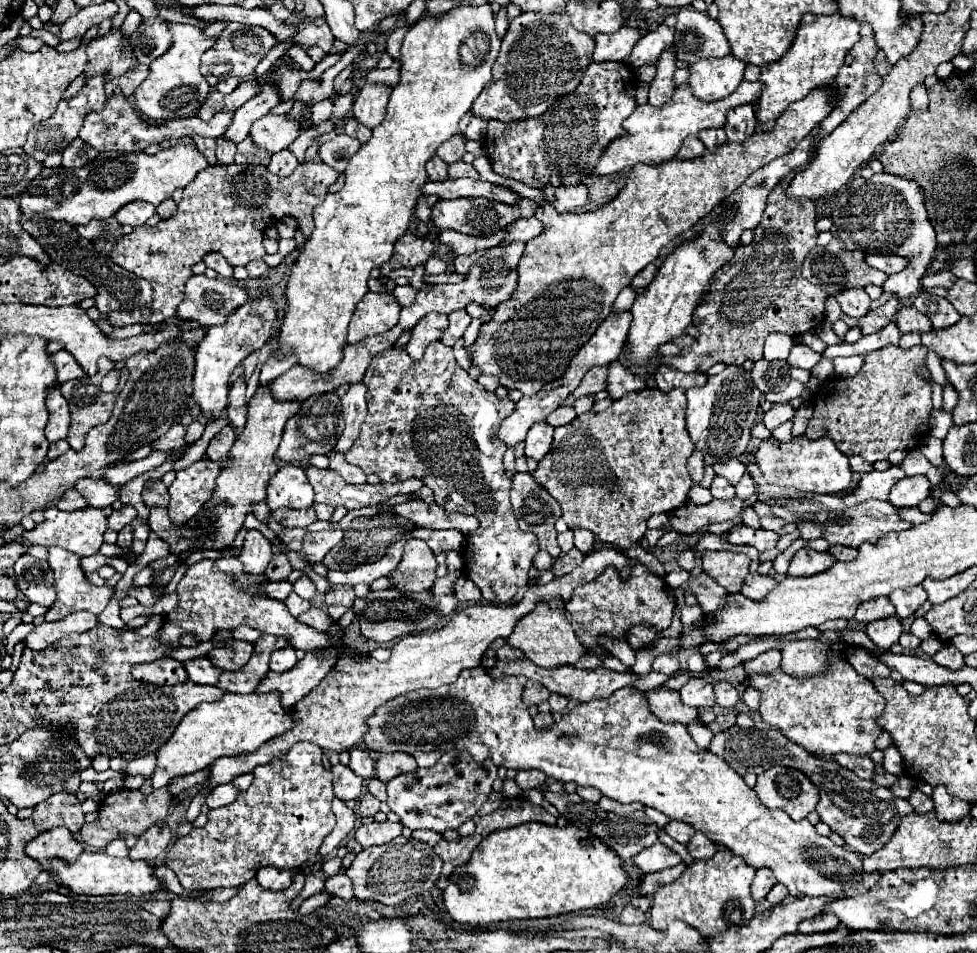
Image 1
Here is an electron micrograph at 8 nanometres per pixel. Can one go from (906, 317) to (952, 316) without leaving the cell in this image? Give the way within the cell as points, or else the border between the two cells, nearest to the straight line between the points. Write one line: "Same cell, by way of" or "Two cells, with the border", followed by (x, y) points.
Two cells, with the border (913, 305), (919, 312), (922, 312), (931, 320), (933, 329)

